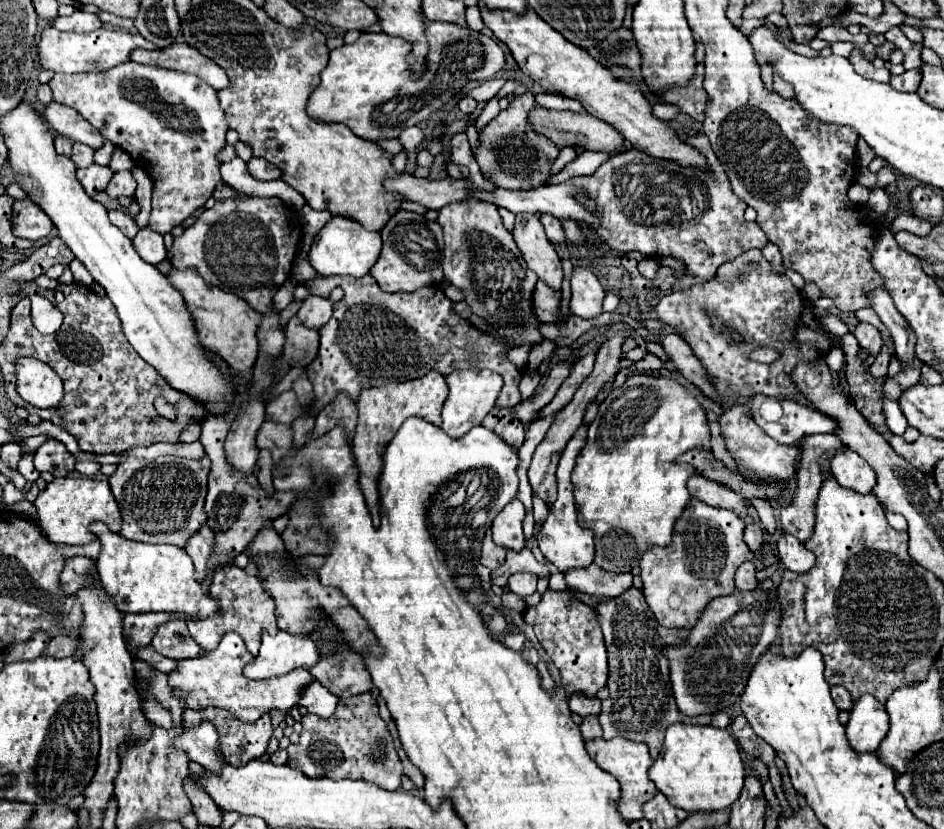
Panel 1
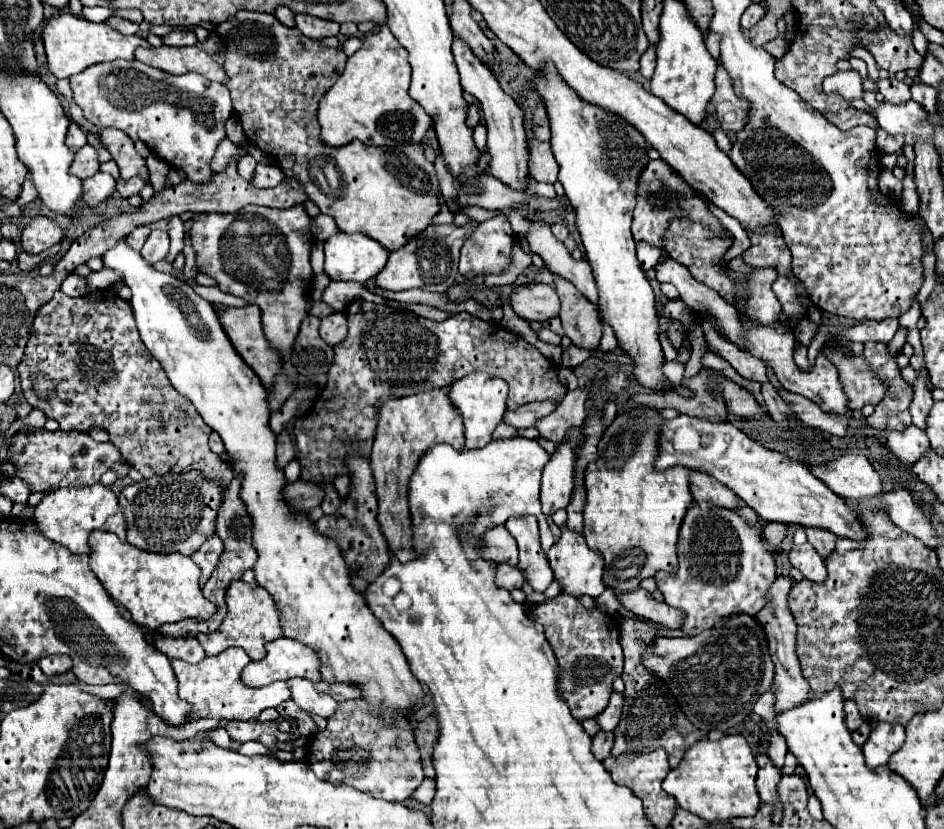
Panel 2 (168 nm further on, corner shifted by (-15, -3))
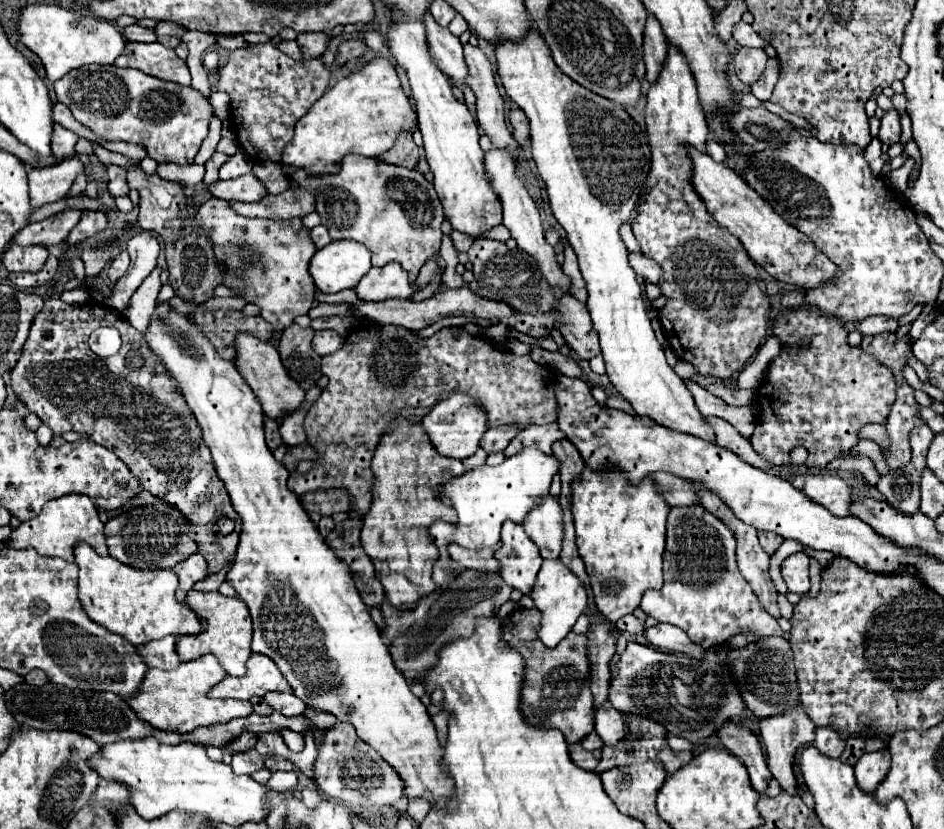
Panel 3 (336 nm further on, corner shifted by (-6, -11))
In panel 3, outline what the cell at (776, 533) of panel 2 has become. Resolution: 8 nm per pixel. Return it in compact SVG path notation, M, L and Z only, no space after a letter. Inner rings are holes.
M758 533L758 539L760 539L760 545L762 545L762 549L766 551L766 553L770 553L770 555L774 555L776 553L776 549L782 545L782 537L780 535L774 535L774 533Z

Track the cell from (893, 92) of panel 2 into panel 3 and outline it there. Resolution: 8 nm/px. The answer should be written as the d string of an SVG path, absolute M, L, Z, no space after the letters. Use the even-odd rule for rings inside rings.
M896 109L884 111L884 117L880 119L878 139L880 139L884 145L898 143L898 139L900 139L900 115L896 113Z

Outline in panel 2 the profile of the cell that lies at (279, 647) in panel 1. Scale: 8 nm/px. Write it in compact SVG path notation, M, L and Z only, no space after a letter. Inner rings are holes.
M285 637L269 641L265 659L251 661L243 669L243 683L249 687L265 687L291 677L303 677L311 683L319 683L319 655L311 647Z

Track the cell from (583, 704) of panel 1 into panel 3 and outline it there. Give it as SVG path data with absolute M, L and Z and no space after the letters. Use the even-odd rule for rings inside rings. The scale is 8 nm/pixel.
M604 701L596 709L596 729L594 731L600 735L604 745L614 745L616 741L620 741L626 735L622 713L614 711L610 701Z

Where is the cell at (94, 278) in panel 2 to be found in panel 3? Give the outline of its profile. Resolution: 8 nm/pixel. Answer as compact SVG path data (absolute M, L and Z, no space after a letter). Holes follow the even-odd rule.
M138 231L136 235L128 239L126 249L130 253L130 269L116 281L114 295L106 303L108 307L114 307L120 313L126 309L130 295L140 287L140 283L156 267L160 245L156 237L152 237L148 231Z

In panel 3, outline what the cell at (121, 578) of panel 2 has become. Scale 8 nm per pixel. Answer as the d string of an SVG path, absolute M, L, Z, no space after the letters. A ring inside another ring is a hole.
M78 543L74 557L80 567L78 597L96 623L126 637L132 645L162 639L166 635L196 635L202 631L196 613L176 599L178 577L172 569L134 569L114 557L98 555L90 545Z

